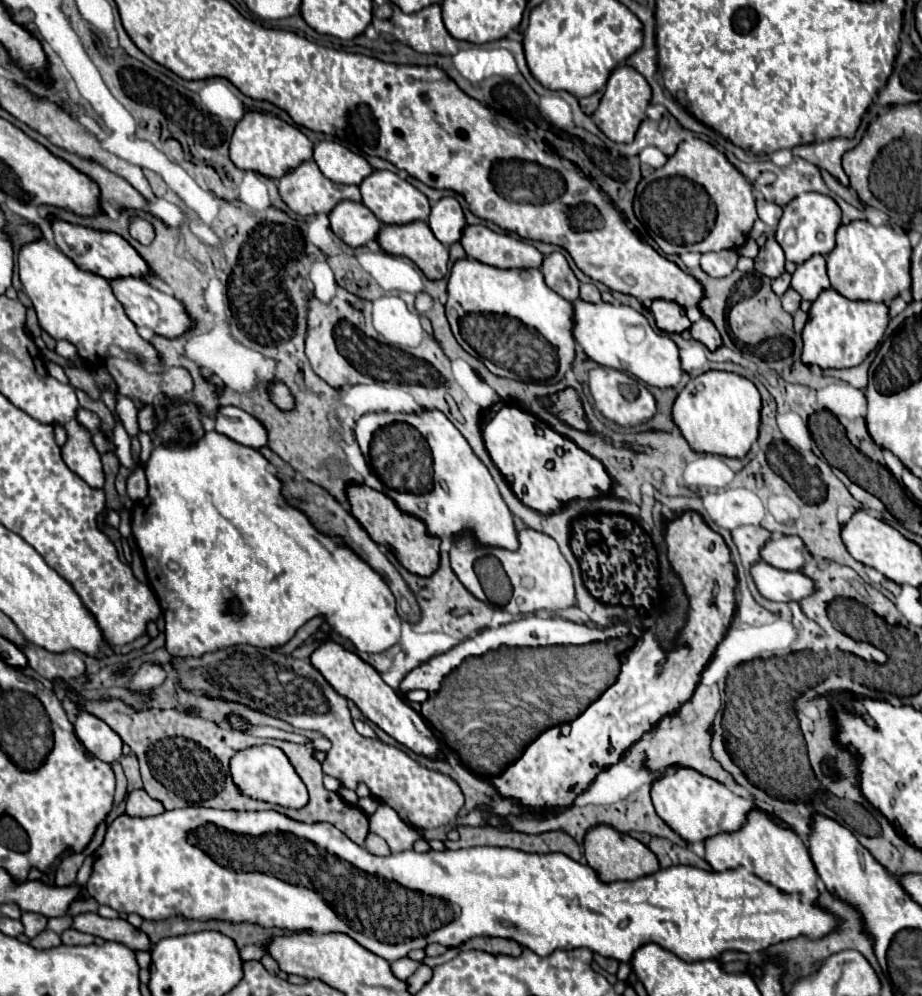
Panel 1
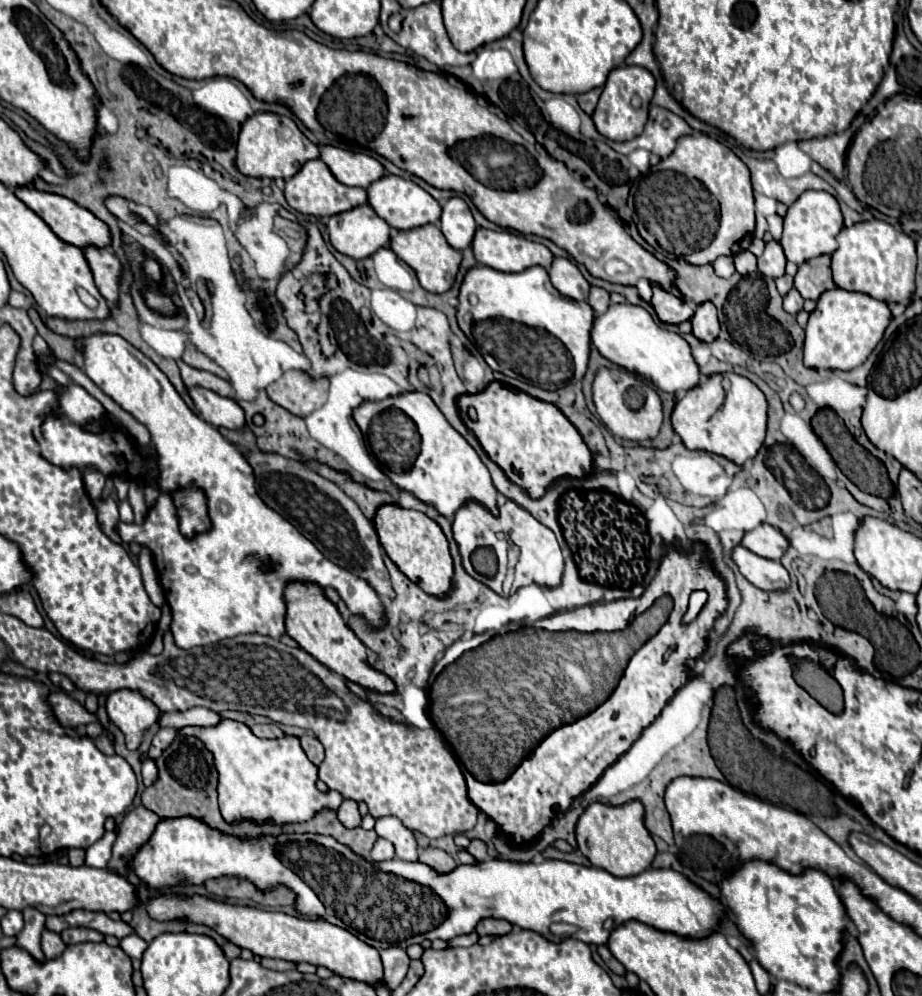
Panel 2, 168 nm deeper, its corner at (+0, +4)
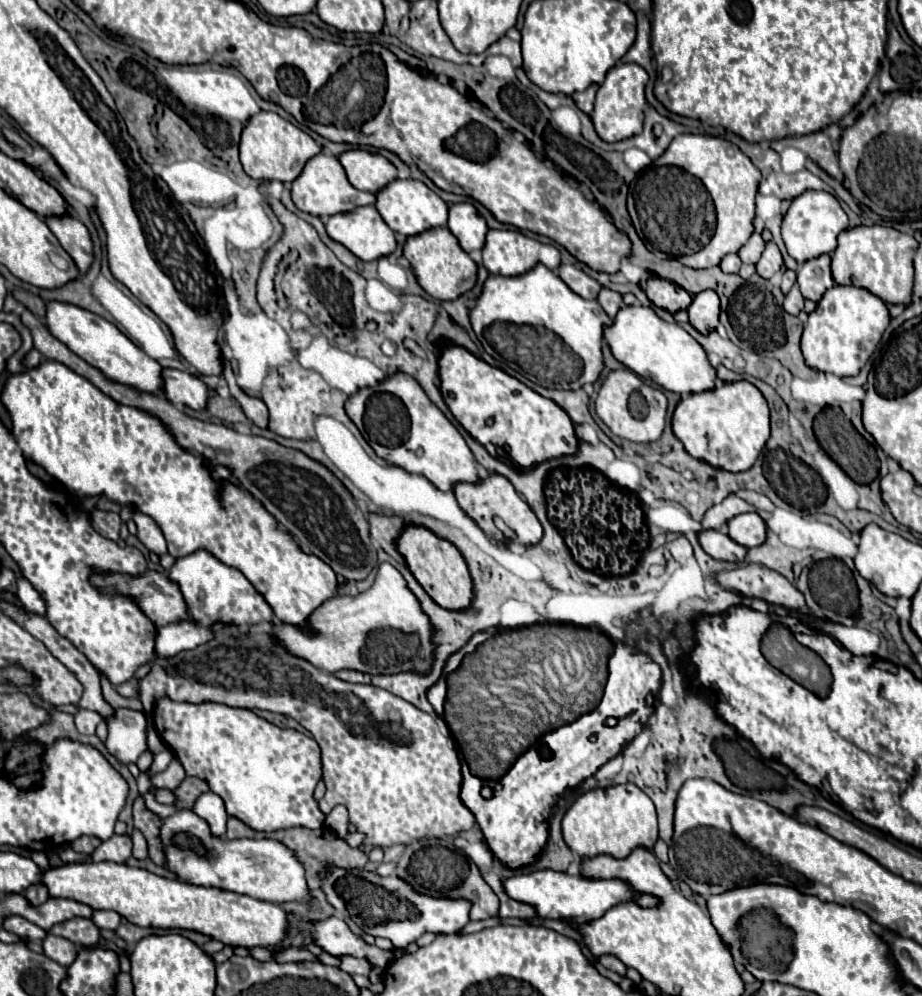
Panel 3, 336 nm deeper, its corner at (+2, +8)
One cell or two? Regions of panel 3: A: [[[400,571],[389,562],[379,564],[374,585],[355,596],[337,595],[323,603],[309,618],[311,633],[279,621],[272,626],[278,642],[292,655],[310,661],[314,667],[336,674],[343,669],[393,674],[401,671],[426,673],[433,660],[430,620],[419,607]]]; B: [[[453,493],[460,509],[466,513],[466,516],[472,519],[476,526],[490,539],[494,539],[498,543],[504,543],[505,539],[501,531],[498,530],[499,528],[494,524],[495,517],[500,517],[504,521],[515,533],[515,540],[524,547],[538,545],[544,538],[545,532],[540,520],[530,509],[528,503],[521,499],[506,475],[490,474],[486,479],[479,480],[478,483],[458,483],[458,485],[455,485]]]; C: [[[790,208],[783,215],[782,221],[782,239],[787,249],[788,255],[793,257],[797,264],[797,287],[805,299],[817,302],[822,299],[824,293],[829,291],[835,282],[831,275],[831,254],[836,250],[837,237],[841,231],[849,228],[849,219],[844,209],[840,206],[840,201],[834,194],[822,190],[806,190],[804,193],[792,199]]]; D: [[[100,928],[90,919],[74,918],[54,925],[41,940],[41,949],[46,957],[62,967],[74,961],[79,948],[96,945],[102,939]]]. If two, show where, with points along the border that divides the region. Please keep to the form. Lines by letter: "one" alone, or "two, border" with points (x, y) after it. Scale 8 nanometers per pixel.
A: one
B: one
C: two, border (829, 255), (822, 253), (814, 258), (806, 259), (798, 265)
D: two, border (49, 932), (67, 938), (78, 948)

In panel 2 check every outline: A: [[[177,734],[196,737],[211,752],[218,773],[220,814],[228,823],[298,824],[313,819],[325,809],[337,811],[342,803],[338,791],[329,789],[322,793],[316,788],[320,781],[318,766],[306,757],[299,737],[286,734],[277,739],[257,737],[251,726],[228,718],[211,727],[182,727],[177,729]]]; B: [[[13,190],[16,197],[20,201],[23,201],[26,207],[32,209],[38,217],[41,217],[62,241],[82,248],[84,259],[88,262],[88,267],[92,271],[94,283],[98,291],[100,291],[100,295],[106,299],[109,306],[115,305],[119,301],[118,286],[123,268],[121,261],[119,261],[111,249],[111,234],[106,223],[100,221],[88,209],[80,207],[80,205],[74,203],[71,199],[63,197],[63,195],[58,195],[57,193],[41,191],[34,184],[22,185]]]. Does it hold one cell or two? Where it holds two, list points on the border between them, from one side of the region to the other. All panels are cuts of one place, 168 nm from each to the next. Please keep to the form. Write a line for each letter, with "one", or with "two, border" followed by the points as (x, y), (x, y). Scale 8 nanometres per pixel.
A: one
B: two, border (110, 246), (88, 244), (82, 248)

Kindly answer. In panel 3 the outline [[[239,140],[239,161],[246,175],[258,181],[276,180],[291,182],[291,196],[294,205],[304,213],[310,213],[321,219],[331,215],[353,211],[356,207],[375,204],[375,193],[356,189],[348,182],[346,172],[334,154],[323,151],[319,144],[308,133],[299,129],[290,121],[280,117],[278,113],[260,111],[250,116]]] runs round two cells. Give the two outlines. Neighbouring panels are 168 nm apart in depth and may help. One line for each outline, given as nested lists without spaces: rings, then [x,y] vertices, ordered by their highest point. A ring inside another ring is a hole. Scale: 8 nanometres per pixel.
[[[262,110],[249,119],[239,140],[239,161],[246,175],[254,180],[292,182],[300,175],[308,159],[322,151],[308,133],[283,119],[278,113]]]
[[[321,151],[308,159],[300,175],[291,182],[291,196],[294,205],[304,213],[310,213],[321,219],[331,215],[353,211],[356,207],[375,204],[375,193],[356,189],[348,182],[346,172],[334,154]]]

